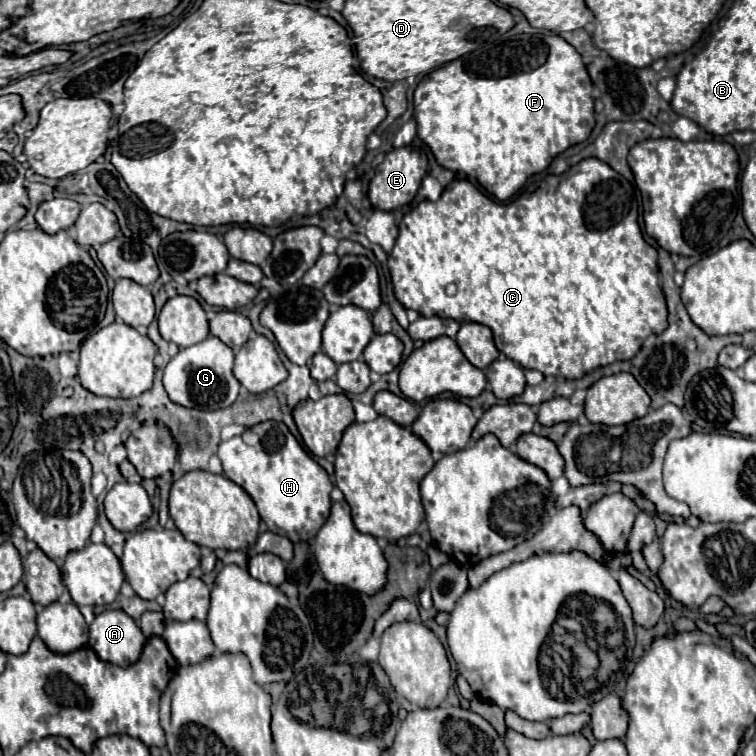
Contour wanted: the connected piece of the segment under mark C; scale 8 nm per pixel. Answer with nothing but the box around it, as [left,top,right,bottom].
[389,157,667,379]

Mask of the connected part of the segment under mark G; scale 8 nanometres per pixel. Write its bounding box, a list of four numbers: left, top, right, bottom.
[163,335,241,409]

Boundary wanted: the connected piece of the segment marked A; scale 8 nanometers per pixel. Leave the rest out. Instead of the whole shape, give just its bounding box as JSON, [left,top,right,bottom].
[89,609,145,667]

